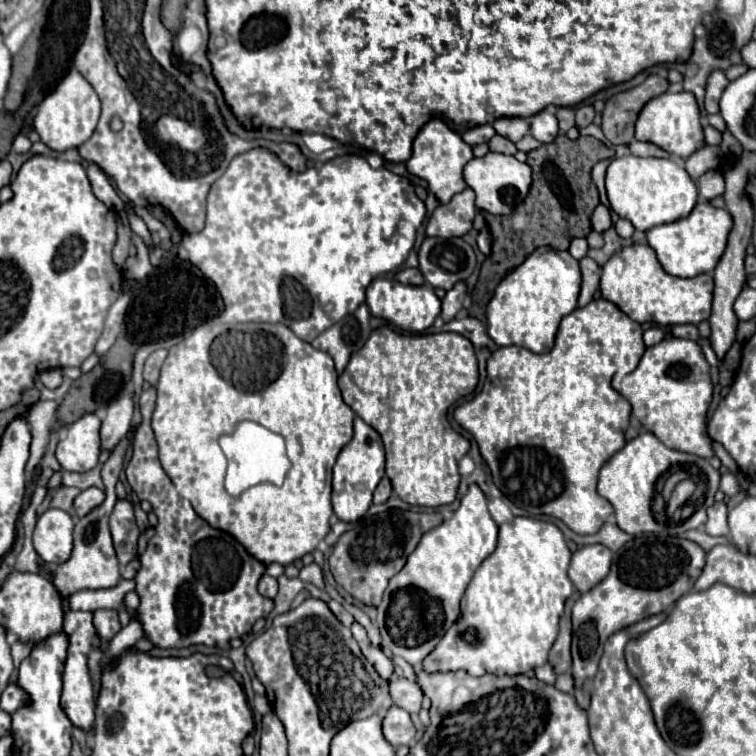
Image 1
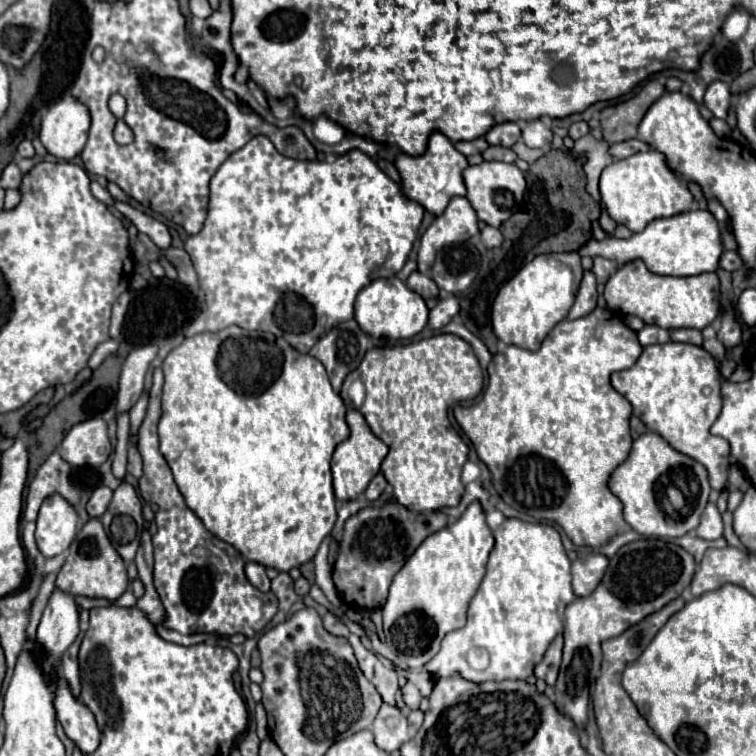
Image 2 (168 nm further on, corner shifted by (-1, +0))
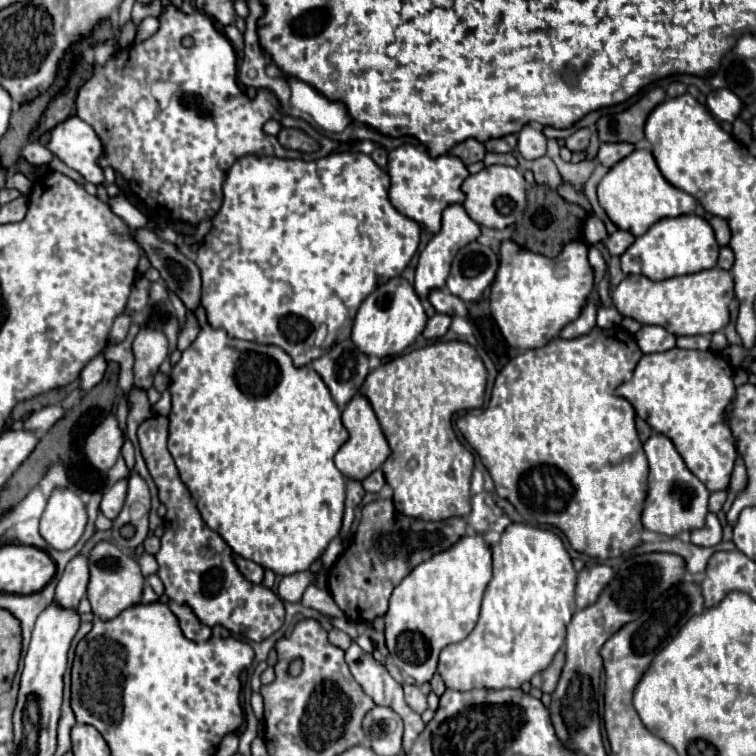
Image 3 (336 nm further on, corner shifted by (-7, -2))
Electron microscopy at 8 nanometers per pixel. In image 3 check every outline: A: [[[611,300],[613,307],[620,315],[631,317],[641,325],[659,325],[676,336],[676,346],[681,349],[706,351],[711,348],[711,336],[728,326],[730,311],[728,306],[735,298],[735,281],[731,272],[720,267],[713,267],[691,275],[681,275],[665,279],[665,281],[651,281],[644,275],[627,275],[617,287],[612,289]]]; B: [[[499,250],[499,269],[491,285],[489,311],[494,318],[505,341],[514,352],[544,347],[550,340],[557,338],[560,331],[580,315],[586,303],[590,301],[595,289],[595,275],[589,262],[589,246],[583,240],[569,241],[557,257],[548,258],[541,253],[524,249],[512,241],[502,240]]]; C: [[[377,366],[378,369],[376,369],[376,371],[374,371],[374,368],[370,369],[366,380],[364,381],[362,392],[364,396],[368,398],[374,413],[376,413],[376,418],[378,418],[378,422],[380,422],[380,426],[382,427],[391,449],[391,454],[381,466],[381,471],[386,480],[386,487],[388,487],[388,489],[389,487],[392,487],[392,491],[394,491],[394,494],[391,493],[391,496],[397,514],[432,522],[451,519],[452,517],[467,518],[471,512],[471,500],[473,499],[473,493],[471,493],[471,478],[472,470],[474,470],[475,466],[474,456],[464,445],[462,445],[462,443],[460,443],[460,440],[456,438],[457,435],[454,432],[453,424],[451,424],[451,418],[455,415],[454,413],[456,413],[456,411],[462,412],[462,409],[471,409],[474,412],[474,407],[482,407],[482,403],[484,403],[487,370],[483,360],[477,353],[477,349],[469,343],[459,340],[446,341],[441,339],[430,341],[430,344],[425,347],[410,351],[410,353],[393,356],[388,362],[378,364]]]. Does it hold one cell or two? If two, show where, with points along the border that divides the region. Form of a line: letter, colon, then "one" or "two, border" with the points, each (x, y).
A: two, border (710, 336), (694, 334), (680, 335), (677, 338)
B: one
C: one

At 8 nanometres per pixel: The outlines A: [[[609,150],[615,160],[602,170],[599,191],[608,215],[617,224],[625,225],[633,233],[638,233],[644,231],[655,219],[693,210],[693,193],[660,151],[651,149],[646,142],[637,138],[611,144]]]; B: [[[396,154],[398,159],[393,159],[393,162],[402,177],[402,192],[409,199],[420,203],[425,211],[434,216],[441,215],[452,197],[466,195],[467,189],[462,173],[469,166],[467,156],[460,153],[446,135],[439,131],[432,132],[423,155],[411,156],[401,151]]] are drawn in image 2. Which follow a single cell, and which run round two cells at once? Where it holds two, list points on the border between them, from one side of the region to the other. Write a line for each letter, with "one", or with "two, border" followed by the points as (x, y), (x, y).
A: two, border (650, 148), (632, 154), (615, 160)
B: one

